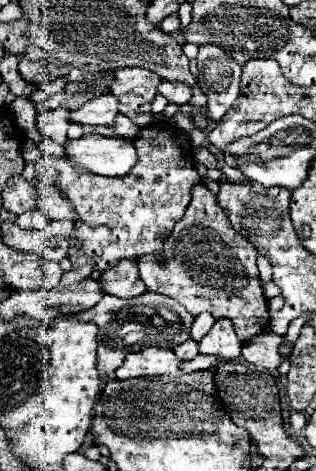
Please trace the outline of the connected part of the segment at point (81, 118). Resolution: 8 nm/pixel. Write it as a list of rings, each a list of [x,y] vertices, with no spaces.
[[[104,94],[96,100],[86,102],[82,108],[74,110],[70,114],[70,120],[78,124],[90,124],[90,126],[96,126],[96,124],[110,126],[118,116],[118,106],[120,106],[120,100],[116,100],[116,96]]]

